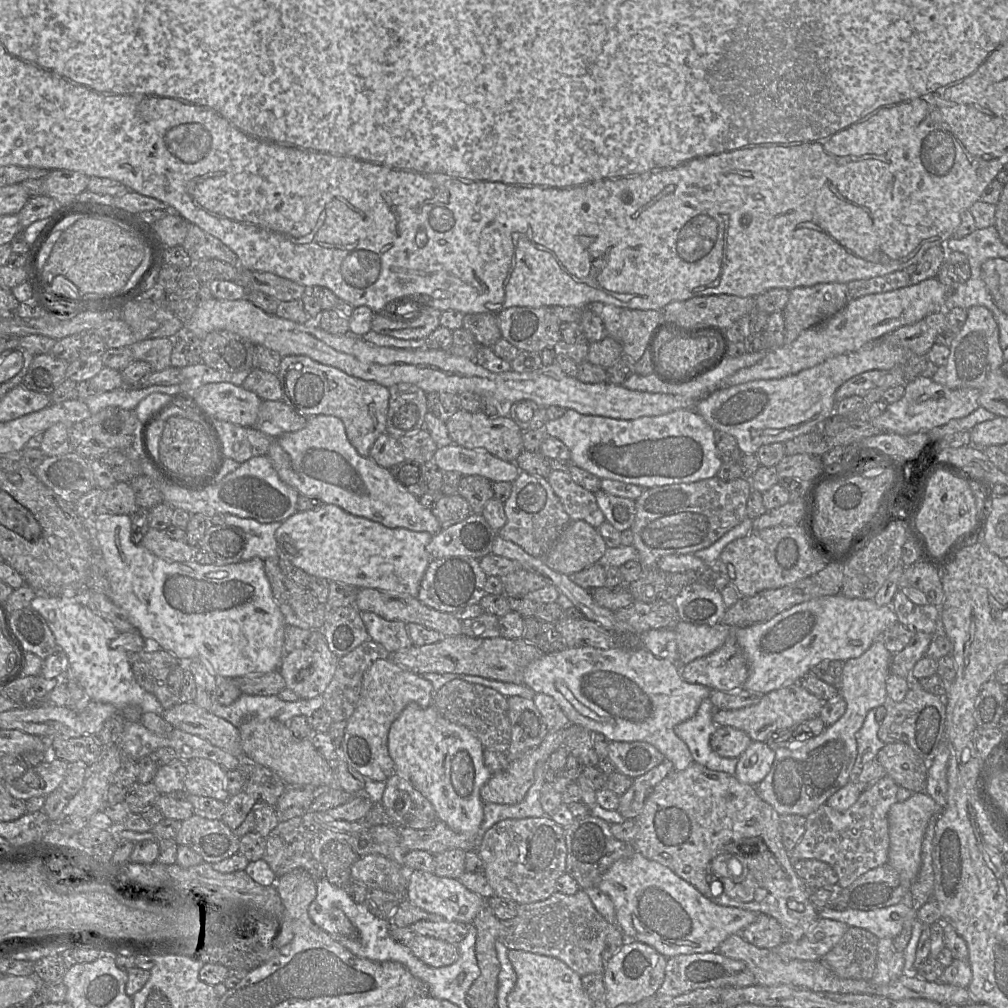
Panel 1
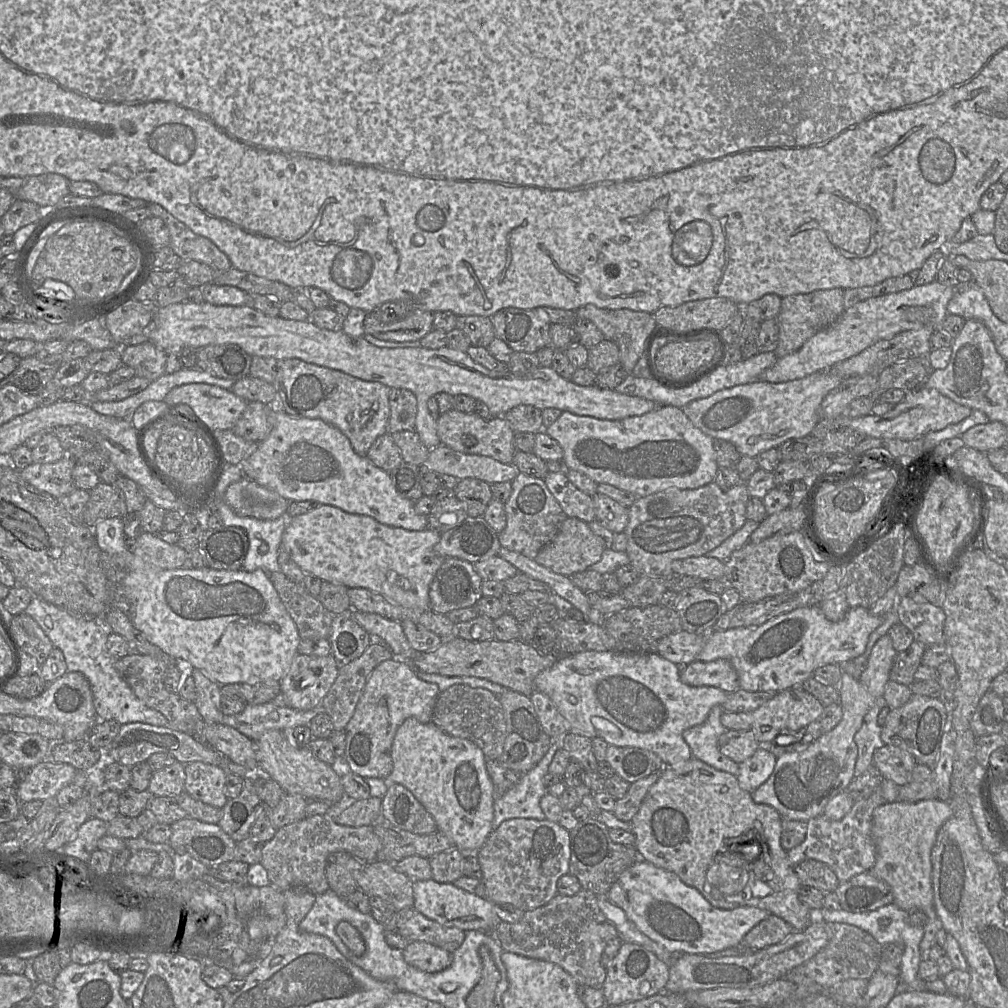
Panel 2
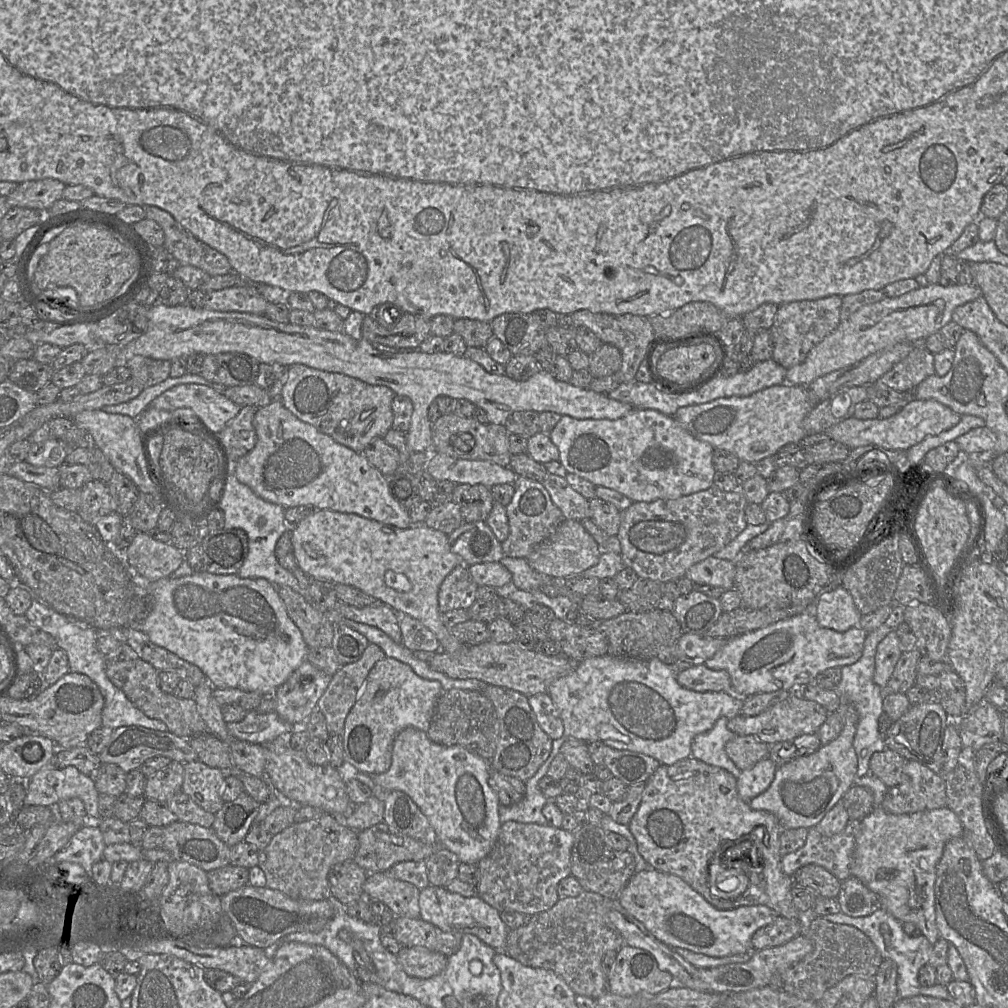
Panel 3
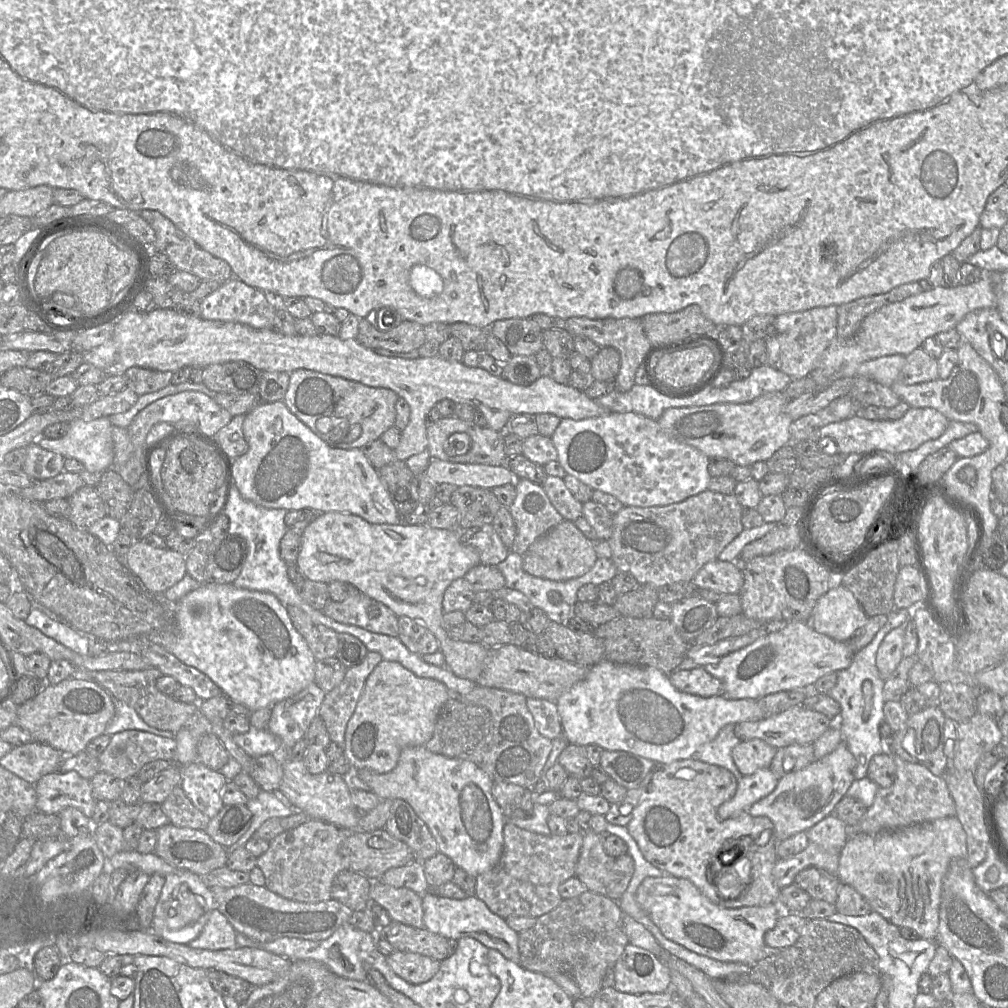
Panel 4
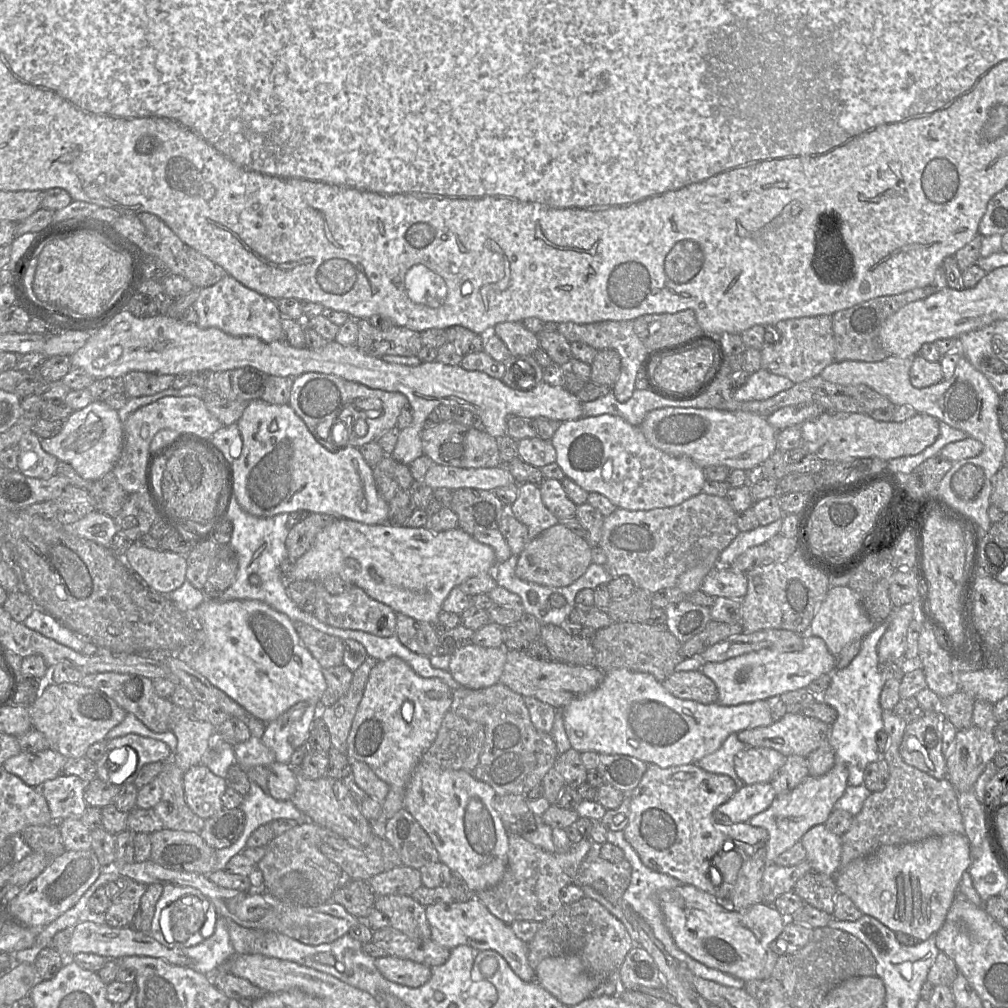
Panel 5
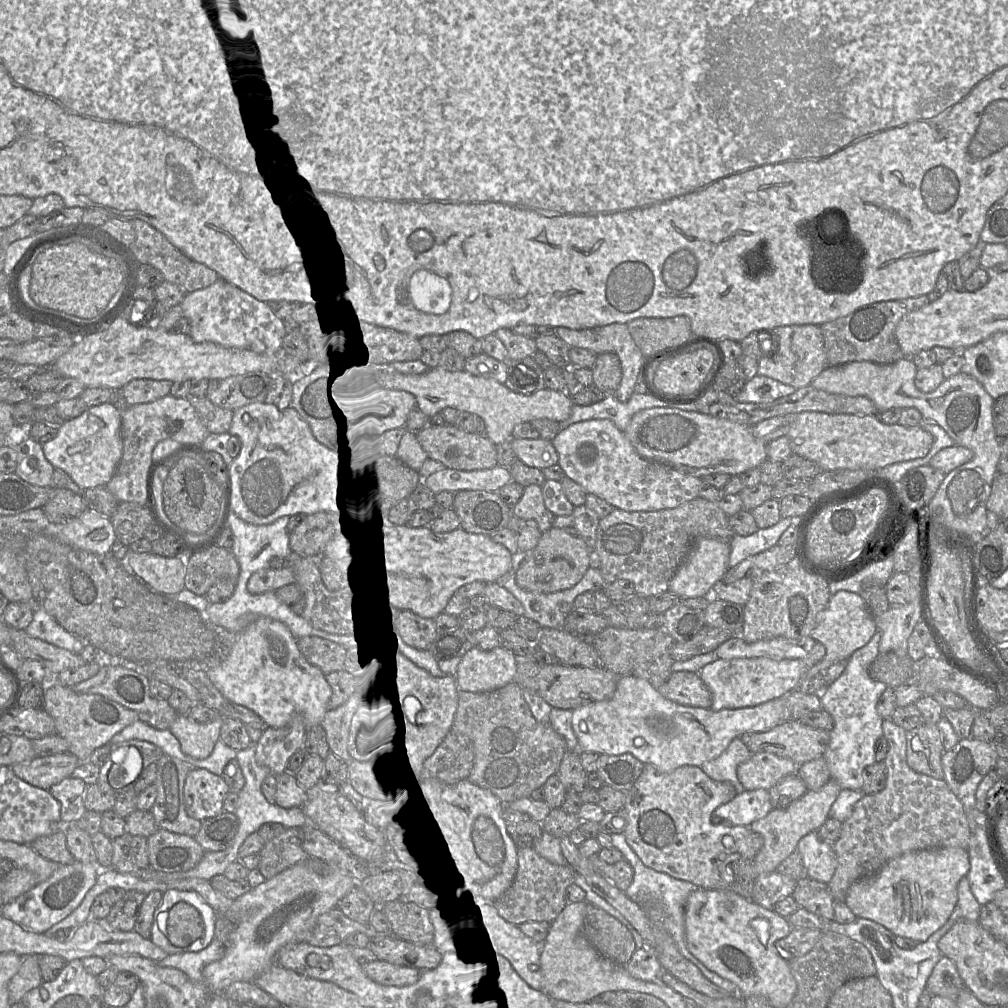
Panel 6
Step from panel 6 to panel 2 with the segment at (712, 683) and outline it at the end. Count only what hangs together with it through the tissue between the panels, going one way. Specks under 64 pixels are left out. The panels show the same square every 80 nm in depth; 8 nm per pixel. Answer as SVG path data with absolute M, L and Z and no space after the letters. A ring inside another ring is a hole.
M818 605L802 607L756 627L710 631L697 660L728 660L738 675L739 688L748 692L781 692L800 687L821 666L844 663L862 655L869 635L882 623L883 616L871 614L861 606L850 607L838 622L829 621Z

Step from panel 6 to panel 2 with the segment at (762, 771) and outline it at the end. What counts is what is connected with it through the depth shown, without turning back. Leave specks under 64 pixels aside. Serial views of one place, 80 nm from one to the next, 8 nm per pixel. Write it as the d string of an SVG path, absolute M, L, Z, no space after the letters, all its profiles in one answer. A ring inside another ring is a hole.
M726 730L718 740L720 752L737 764L751 757L761 746L750 731Z

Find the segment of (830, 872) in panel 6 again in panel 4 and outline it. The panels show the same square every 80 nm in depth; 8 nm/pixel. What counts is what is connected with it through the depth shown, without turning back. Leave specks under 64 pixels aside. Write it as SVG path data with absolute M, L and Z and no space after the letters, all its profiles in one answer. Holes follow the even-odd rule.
M833 814L828 815L807 832L808 840L825 849L843 849L847 842L846 824Z

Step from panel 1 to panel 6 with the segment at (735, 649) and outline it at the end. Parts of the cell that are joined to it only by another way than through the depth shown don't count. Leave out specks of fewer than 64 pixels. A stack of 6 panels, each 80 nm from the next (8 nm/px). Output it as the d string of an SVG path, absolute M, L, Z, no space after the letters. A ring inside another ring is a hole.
M672 672L657 690L666 699L680 705L704 709L711 708L712 705L712 694L699 673Z

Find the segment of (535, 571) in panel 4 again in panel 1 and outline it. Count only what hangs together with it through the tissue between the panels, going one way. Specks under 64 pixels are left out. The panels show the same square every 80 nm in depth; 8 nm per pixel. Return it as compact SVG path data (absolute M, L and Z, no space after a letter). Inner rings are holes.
M570 520L542 560L551 569L571 575L598 563L606 549L597 529L586 521Z

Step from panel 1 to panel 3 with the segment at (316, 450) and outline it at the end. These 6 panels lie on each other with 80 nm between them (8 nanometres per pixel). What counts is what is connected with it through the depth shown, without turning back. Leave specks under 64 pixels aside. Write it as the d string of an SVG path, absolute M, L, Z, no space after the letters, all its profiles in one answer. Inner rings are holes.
M279 399L256 410L254 420L256 444L233 463L236 478L265 501L284 508L312 506L341 513L354 513L364 518L390 524L400 529L412 526L409 511L405 510L391 495L388 478L373 467L363 453L337 443L329 435L320 432L291 413Z

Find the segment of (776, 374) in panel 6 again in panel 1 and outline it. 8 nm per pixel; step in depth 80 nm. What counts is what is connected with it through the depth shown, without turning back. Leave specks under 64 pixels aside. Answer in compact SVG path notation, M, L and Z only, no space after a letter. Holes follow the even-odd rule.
M819 283L790 290L784 314L784 344L839 312L846 304L846 283Z

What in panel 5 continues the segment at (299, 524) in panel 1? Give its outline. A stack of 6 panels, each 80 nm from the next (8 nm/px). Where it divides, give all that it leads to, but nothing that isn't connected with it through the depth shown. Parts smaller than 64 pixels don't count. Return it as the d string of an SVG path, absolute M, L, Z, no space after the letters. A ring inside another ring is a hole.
M335 518L316 535L311 548L296 560L294 569L289 573L289 581L322 582L327 576L338 575L363 589L371 598L390 606L396 613L436 625L438 616L443 611L442 604L454 587L469 578L494 572L495 567L493 548L476 541L459 527L432 532L426 527L395 526L387 522L369 525ZM475 644L456 650L450 659L452 677L468 689L483 689L499 683L506 662L507 650Z

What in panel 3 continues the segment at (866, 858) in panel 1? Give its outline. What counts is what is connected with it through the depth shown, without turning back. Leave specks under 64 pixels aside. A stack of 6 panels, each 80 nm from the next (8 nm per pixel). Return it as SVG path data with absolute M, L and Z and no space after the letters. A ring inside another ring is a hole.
M849 819L846 827L832 836L821 834L815 827L808 829L803 847L782 856L783 872L793 877L799 868L816 864L840 881L846 880L851 876L852 854L860 824L860 820Z

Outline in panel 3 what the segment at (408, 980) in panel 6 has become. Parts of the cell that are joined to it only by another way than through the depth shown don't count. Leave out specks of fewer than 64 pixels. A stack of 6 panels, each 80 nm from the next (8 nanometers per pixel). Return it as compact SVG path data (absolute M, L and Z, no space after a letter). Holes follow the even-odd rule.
M423 946L402 947L397 959L403 970L412 977L427 979L440 974L448 957Z

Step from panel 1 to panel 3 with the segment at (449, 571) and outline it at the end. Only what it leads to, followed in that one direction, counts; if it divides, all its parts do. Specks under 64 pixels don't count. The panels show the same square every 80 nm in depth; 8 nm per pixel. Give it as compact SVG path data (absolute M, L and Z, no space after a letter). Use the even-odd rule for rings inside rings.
M460 564L455 567L443 580L438 592L439 610L442 614L455 609L469 609L477 600L478 585L474 582L469 566Z

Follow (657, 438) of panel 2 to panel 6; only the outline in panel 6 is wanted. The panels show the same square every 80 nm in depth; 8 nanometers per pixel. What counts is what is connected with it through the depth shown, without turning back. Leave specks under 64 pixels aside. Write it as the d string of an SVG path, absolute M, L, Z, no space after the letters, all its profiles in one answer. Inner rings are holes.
M608 419L581 421L559 431L552 440L558 454L558 465L566 477L580 485L586 493L594 494L614 508L627 512L659 511L676 508L696 497L702 479L683 473L667 464L641 457L633 448L624 432Z

